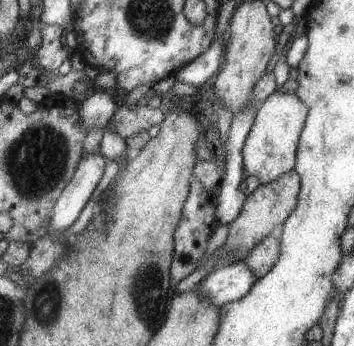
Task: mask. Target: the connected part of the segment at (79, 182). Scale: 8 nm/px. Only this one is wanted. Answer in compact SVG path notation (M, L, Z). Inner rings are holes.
M98 150L86 153L78 162L73 177L67 183L65 189L59 194L57 202L50 211L50 222L46 233L67 229L89 199L99 178L103 175L103 167L106 163L103 154Z

